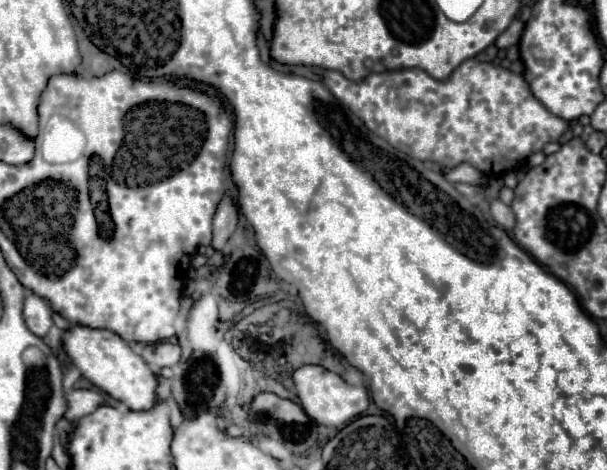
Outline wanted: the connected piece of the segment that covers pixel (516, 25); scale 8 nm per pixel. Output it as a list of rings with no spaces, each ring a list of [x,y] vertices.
[[[514,19],[510,23],[510,27],[496,39],[498,49],[506,49],[506,47],[512,47],[512,45],[518,45],[520,35],[522,35],[522,29],[524,29],[524,23],[520,19]]]

